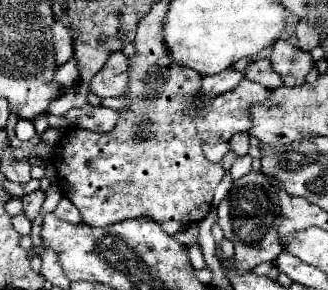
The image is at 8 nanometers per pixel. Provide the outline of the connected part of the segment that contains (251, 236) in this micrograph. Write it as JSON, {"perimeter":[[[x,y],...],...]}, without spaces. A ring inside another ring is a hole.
{"perimeter":[[[249,172],[243,178],[235,180],[231,184],[231,190],[219,204],[217,216],[217,224],[221,226],[225,238],[235,244],[235,268],[243,268],[243,272],[253,270],[261,262],[275,260],[283,250],[277,234],[281,220],[277,190],[271,188],[271,182],[265,174]]]}

